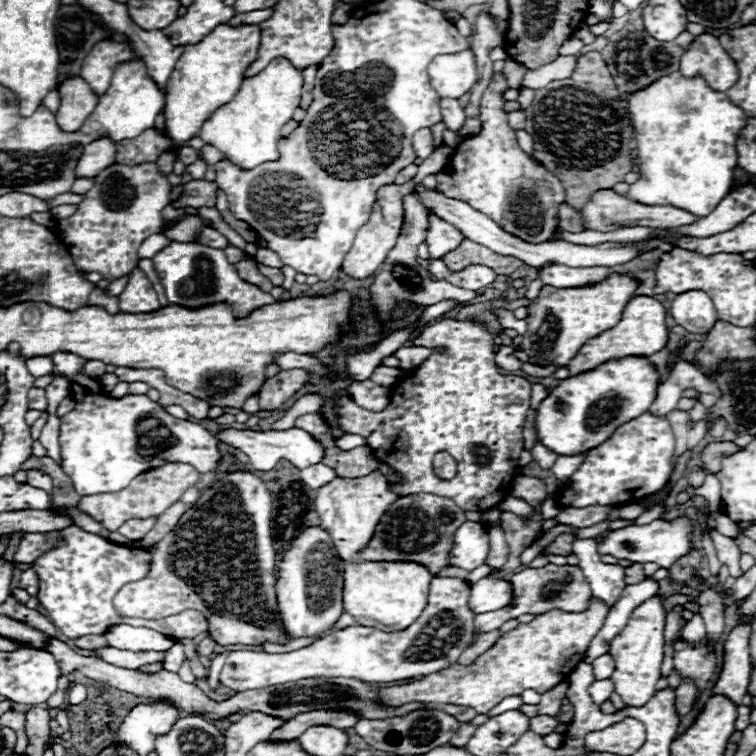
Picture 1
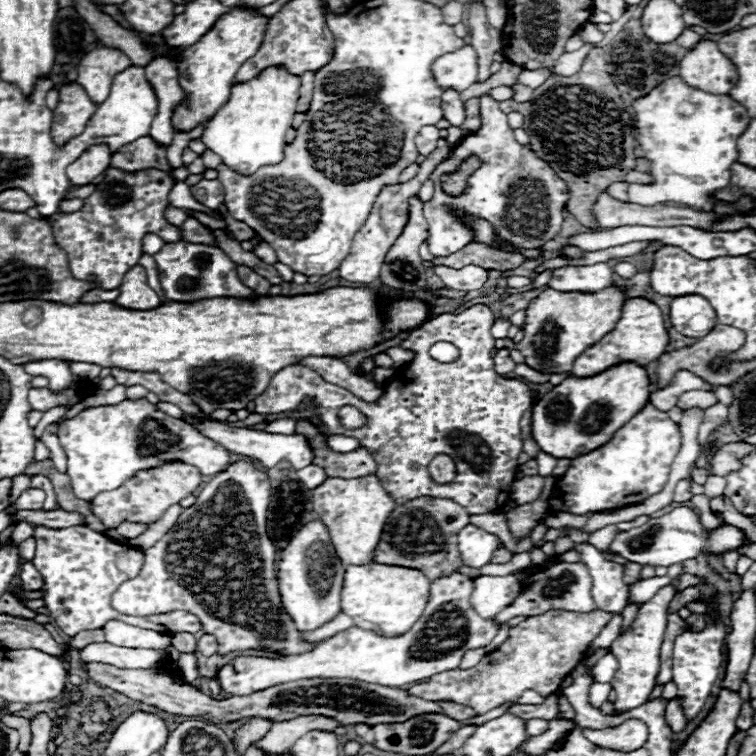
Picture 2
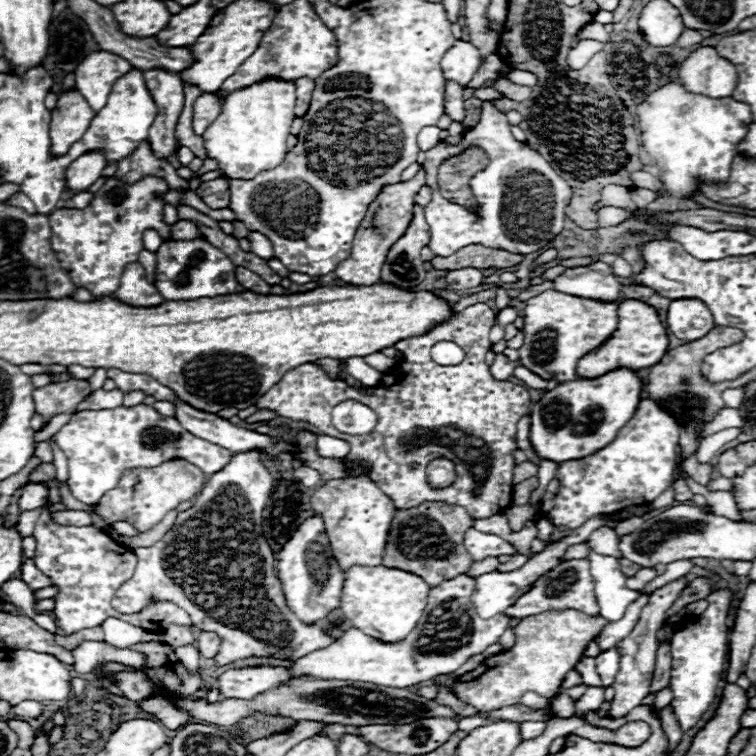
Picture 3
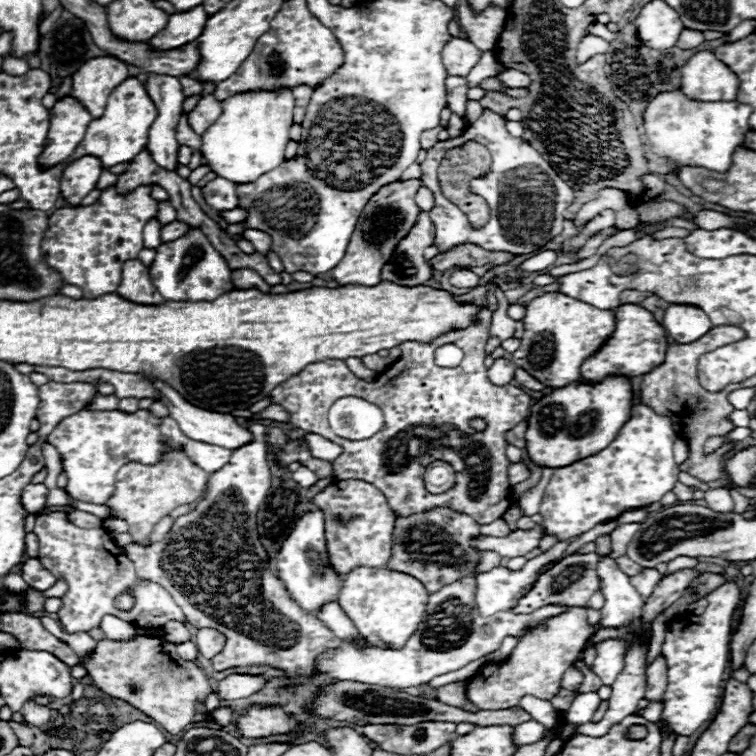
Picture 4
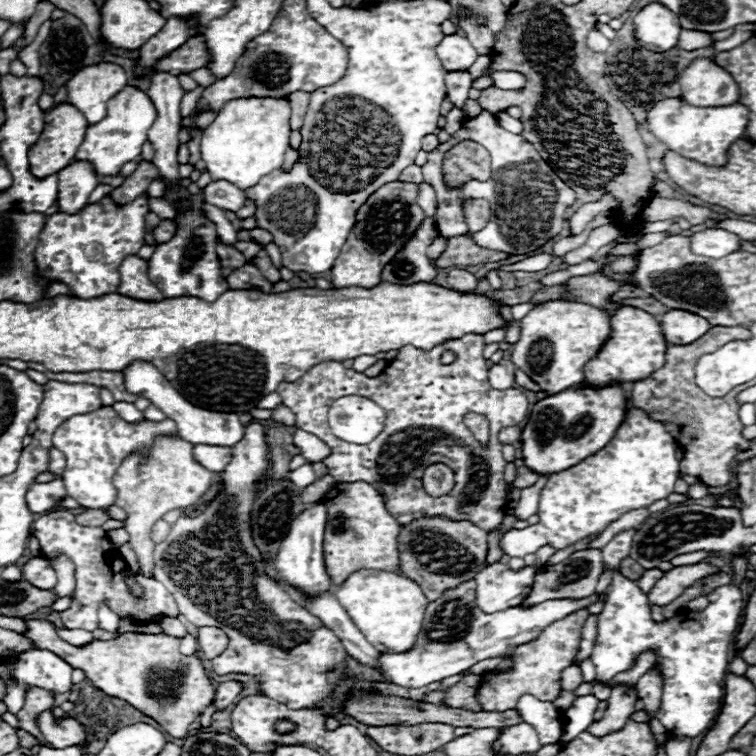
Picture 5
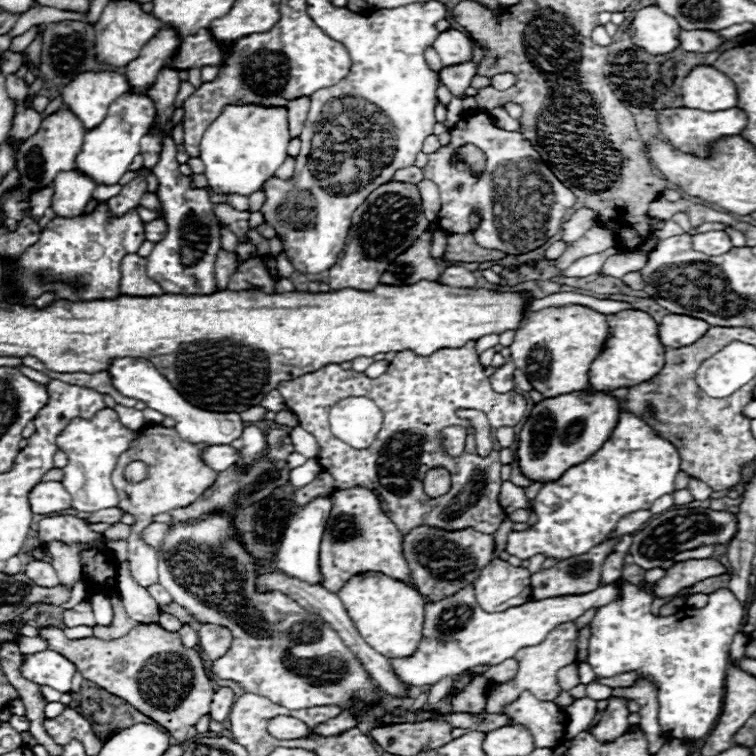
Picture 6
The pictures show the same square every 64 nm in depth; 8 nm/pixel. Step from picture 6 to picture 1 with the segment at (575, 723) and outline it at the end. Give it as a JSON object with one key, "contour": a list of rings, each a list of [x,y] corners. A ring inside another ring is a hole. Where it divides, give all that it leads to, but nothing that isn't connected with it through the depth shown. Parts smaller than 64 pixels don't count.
{"contour":[[[596,680],[592,686],[590,686],[590,696],[592,700],[600,706],[602,702],[606,702],[610,698],[610,694],[614,692],[614,684],[610,680]]]}

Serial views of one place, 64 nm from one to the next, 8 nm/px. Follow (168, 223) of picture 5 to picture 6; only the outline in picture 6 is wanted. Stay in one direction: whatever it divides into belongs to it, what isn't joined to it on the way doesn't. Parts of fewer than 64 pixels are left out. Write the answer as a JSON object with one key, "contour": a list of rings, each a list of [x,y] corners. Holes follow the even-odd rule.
{"contour":[[[152,220],[144,224],[144,236],[150,242],[158,242],[166,234],[166,222],[164,220]]]}

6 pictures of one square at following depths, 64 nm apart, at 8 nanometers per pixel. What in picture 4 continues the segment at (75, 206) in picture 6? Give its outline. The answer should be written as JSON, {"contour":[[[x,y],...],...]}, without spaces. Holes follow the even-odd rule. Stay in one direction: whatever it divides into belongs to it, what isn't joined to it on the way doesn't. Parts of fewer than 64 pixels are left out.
{"contour":[[[84,156],[72,164],[68,164],[68,168],[64,168],[62,172],[62,198],[66,200],[68,206],[80,206],[82,198],[92,192],[96,188],[98,176],[102,172],[100,160],[92,158],[92,156]]]}

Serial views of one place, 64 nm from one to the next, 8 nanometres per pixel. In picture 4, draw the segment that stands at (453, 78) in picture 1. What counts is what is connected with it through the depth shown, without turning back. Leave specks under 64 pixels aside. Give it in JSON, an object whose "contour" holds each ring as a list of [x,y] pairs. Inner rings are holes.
{"contour":[[[454,38],[442,48],[442,62],[450,76],[468,76],[474,64],[480,60],[480,50],[466,38]]]}

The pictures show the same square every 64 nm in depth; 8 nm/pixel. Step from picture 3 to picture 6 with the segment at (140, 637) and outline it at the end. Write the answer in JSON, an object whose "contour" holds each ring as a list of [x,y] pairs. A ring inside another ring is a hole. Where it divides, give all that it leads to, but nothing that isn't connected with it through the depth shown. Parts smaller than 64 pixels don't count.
{"contour":[[[102,590],[92,592],[88,602],[92,604],[94,620],[98,626],[106,626],[112,622],[112,604],[110,604],[110,596],[106,592],[102,592]]]}

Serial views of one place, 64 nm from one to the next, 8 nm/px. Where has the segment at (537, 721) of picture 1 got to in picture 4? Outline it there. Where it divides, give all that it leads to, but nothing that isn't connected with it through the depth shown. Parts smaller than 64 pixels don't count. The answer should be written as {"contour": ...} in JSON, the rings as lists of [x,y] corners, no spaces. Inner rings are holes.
{"contour":[[[524,722],[524,724],[518,724],[514,728],[514,734],[512,734],[512,742],[516,744],[516,748],[524,746],[524,744],[534,744],[542,738],[542,726],[538,722]]]}

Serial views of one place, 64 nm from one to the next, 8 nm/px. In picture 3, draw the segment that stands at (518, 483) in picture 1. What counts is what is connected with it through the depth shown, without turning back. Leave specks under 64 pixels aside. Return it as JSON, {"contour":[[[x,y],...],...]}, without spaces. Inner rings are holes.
{"contour":[[[536,476],[528,478],[528,480],[520,482],[520,484],[514,484],[514,488],[512,488],[512,502],[514,504],[526,504],[530,494],[532,494],[532,490],[536,490],[536,488],[538,488],[538,478]]]}

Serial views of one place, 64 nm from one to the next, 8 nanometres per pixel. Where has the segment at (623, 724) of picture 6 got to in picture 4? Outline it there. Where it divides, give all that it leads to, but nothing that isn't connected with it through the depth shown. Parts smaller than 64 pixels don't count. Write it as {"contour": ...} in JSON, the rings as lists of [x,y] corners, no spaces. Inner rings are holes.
{"contour":[[[648,644],[632,646],[626,652],[626,664],[616,682],[612,684],[612,696],[608,700],[606,716],[600,722],[588,722],[578,728],[580,734],[598,738],[609,732],[614,724],[620,724],[626,716],[638,710],[638,702],[644,698],[644,678],[646,678],[646,664],[644,654]]]}

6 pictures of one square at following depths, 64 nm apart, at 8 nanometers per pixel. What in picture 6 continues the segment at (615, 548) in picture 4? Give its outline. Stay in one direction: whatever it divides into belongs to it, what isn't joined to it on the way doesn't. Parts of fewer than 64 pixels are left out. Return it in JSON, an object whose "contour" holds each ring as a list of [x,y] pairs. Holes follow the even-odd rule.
{"contour":[[[626,534],[622,538],[622,542],[616,546],[616,550],[606,558],[606,564],[602,568],[602,584],[610,584],[610,582],[618,580],[618,576],[622,572],[622,558],[630,550],[630,544],[632,544],[632,536]]]}

